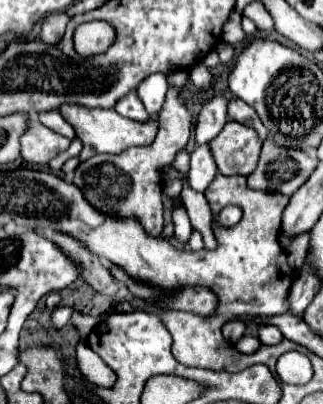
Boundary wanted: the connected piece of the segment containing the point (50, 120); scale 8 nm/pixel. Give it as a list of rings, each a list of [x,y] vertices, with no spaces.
[[[56,110],[56,112],[44,112],[44,114],[38,114],[38,120],[46,126],[46,128],[50,128],[50,130],[54,130],[56,134],[62,134],[62,136],[66,136],[68,140],[72,140],[74,136],[76,136],[76,132],[74,132],[74,128],[60,116],[60,112]]]

